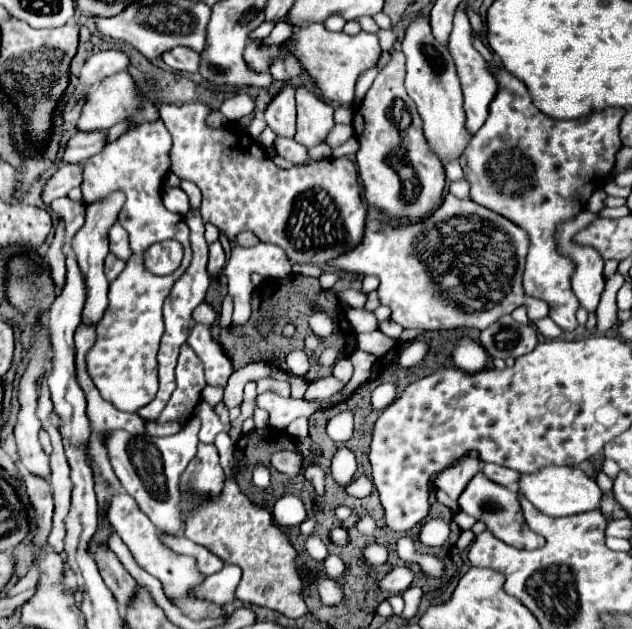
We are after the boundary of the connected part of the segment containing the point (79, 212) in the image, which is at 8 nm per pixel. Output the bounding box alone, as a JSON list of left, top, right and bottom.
[52,197,86,237]

